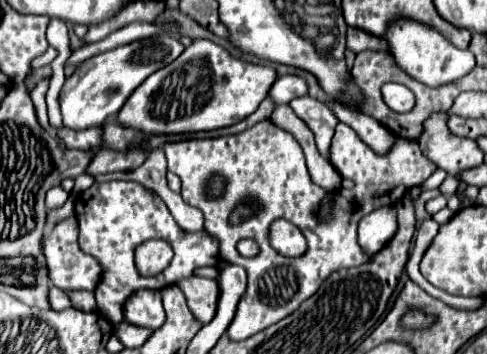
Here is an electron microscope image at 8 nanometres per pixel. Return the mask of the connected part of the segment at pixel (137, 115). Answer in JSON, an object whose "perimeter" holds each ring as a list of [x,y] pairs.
{"perimeter":[[[192,39],[192,45],[186,47],[172,65],[152,73],[152,77],[128,97],[116,119],[120,125],[144,129],[144,133],[164,135],[230,127],[256,111],[256,107],[268,97],[274,79],[276,71],[266,65],[244,63],[208,39]]]}

